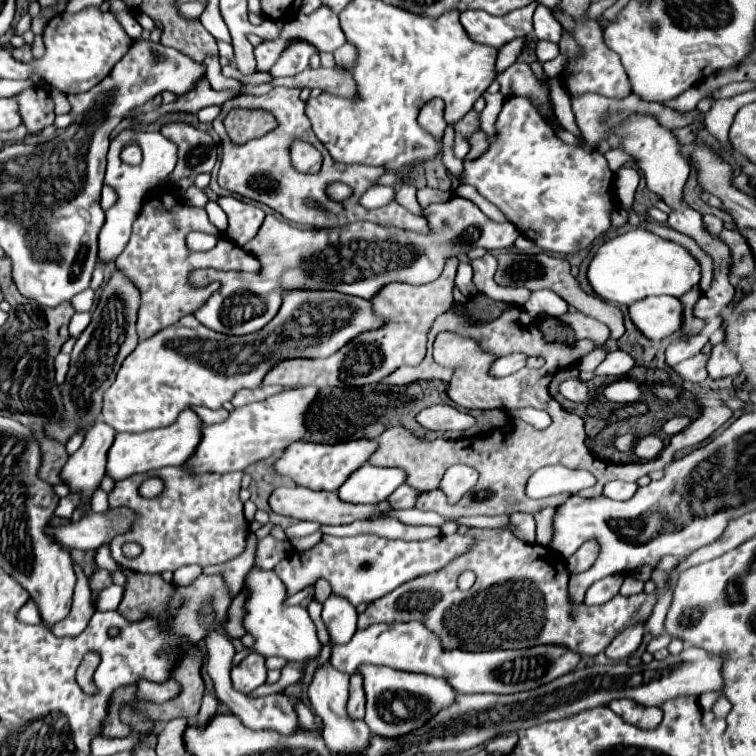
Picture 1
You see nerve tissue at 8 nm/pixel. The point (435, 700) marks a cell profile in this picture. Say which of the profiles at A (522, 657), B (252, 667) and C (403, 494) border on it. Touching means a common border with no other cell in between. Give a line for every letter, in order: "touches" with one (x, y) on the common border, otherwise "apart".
A: touches (412, 671)
B: apart
C: apart

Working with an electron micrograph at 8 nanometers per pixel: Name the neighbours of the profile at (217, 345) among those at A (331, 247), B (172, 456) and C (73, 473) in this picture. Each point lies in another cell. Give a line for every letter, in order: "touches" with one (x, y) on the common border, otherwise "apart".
A: touches (278, 310)
B: touches (157, 427)
C: touches (109, 425)

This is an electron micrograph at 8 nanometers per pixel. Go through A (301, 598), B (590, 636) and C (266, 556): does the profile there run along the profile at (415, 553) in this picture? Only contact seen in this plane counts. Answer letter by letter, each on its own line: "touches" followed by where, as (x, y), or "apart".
A: touches (300, 591)
B: touches (426, 573)
C: touches (281, 559)

